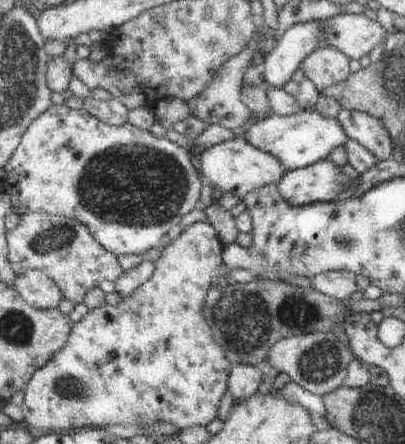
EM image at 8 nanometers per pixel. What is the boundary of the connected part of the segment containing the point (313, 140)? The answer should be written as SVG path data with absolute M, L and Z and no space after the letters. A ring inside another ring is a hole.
M303 109L290 115L270 114L268 117L258 118L258 121L244 131L244 134L245 142L260 151L274 155L286 171L302 169L325 160L334 148L343 146L347 142L344 130L335 118L324 117L314 110L306 112Z

